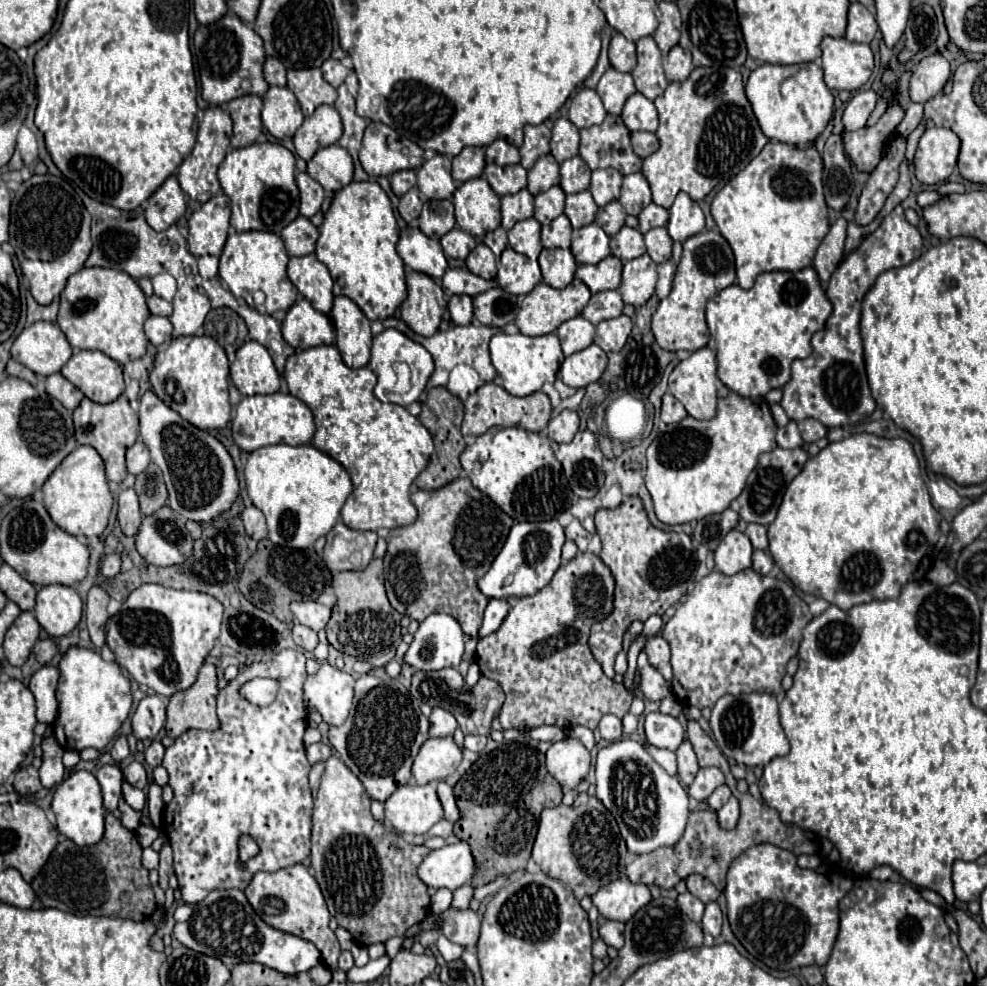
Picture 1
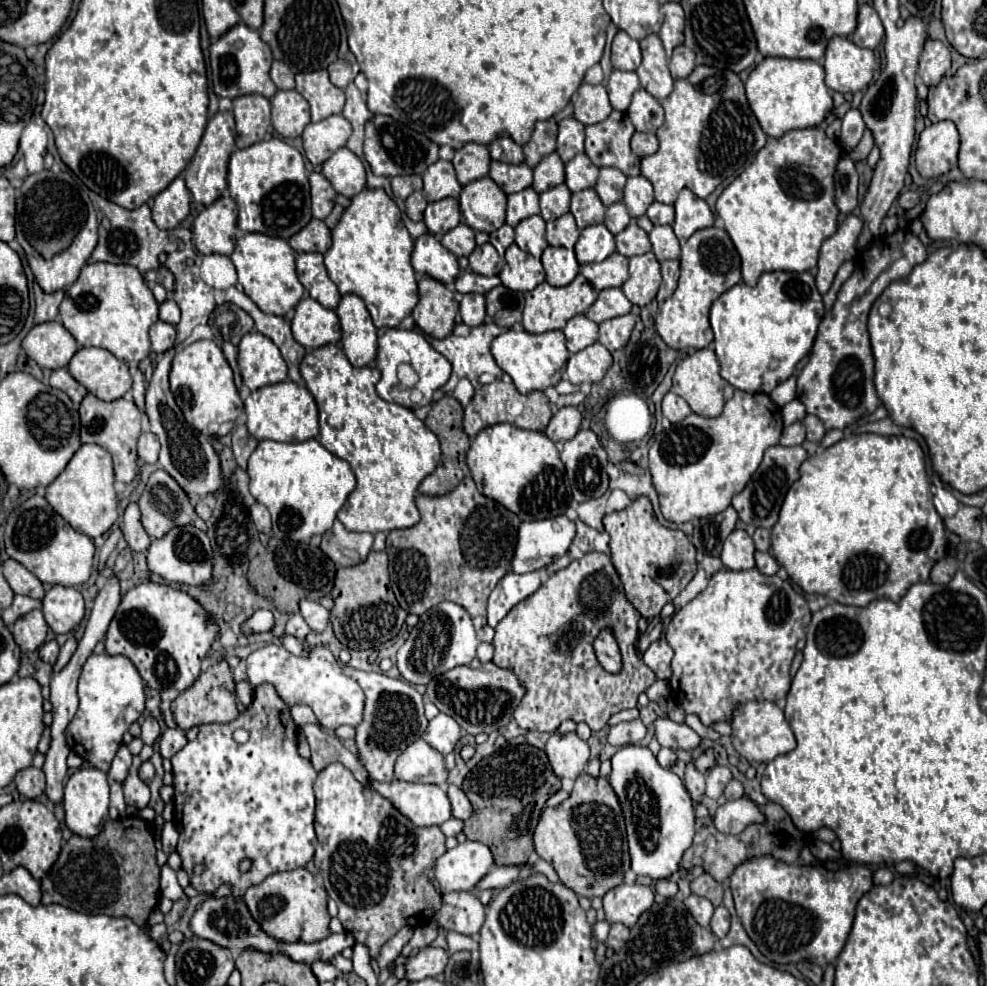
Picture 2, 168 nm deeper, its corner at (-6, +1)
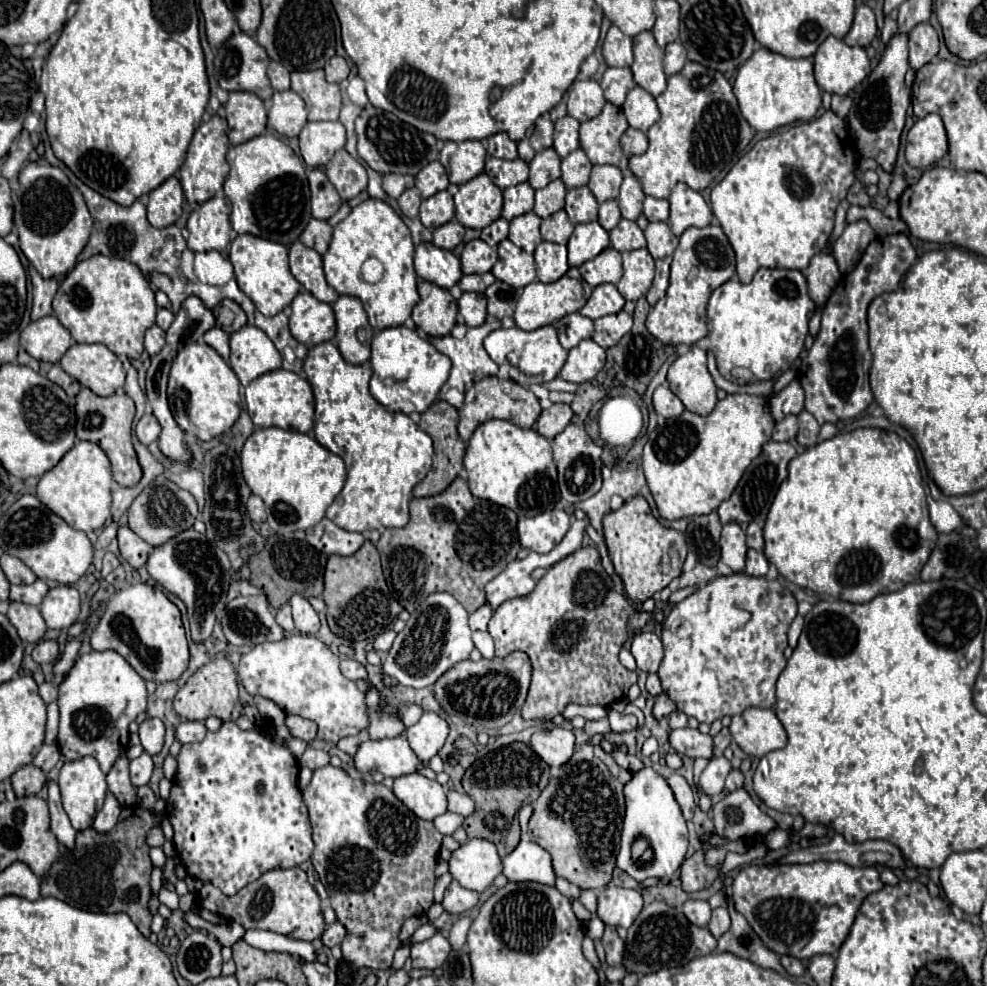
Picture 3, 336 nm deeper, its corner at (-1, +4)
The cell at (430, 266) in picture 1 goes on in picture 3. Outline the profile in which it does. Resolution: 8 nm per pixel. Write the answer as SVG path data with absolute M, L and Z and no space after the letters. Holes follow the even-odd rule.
M420 243L414 255L414 267L418 277L442 287L450 289L462 279L460 259L452 251L442 251L432 243Z

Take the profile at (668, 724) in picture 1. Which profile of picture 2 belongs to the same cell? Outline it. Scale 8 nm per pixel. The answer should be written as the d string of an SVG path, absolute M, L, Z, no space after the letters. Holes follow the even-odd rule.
M667 716L655 720L655 736L661 746L673 750L693 750L701 742L701 738L687 724L679 724Z

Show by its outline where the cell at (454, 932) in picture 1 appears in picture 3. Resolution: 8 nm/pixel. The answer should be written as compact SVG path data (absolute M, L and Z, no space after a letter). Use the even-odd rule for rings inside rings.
M454 879L454 881L448 885L446 893L444 893L442 907L444 907L448 913L460 915L460 913L470 911L476 903L478 903L478 893L460 887L460 883Z

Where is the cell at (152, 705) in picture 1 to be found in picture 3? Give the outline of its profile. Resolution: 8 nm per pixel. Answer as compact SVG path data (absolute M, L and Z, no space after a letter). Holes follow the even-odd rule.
M156 717L144 721L140 725L140 741L142 741L142 747L148 755L158 755L162 751L162 745L164 745L164 723Z

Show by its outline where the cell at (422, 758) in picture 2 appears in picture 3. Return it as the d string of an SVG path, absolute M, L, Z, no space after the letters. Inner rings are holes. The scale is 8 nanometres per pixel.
M404 735L394 739L362 741L354 753L354 767L360 773L380 771L386 777L402 777L418 771L418 757L410 749Z

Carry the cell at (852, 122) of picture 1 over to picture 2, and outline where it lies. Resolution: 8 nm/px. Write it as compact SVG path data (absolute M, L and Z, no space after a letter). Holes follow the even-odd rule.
M851 108L843 118L843 128L839 134L839 142L841 142L843 150L853 150L857 146L857 142L861 140L865 128L867 126L863 122L863 116L859 114L859 108Z

